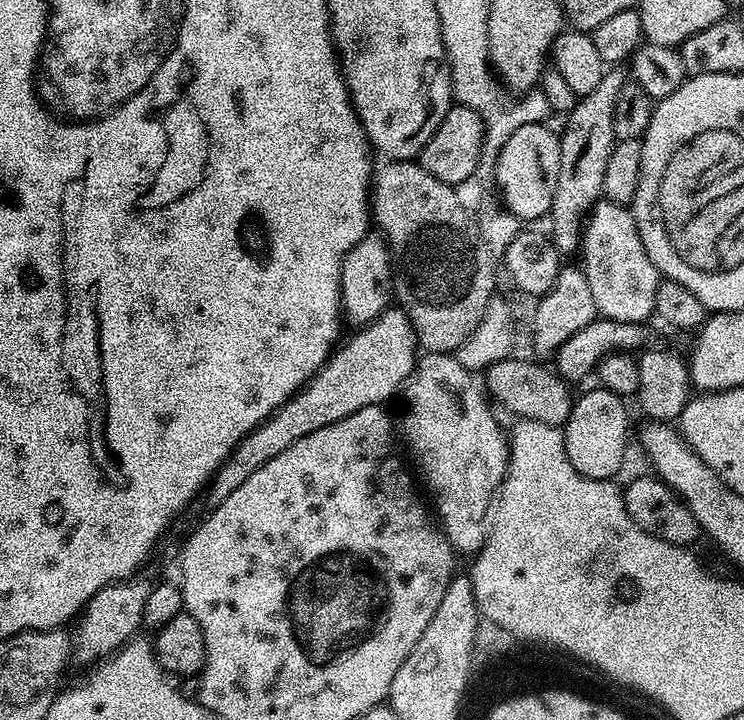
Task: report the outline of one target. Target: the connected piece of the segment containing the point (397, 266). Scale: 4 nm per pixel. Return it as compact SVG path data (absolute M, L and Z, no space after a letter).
M394 160L384 162L381 168L379 165L375 169L374 179L370 185L370 220L375 227L376 224L380 227L377 228L379 235L383 236L388 242L388 253L392 255L392 291L394 300L398 307L410 318L410 322L416 331L417 345L425 353L455 353L456 348L462 346L462 342L466 342L466 338L470 338L474 326L478 326L478 322L482 322L482 314L486 314L486 306L498 292L498 288L496 288L496 268L492 265L494 257L488 252L488 248L480 236L477 217L473 215L470 209L458 202L453 185L446 182L438 182L438 178L434 178L434 174L422 170L422 166L418 162Z

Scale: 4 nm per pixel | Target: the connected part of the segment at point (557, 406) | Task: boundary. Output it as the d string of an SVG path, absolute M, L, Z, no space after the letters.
M509 358L502 362L494 362L494 366L486 369L482 376L482 384L487 395L499 407L505 408L519 419L530 419L534 422L545 423L563 429L564 423L570 418L574 393L572 394L569 381L557 374L551 367L543 368L535 359L516 360Z

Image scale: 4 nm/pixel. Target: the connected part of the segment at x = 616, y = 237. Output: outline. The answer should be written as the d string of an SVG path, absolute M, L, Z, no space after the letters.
M605 199L593 205L582 228L578 256L584 259L582 267L586 282L590 282L594 306L603 319L631 324L644 324L653 319L654 294L658 294L662 277L654 262L650 262L638 226L625 205Z

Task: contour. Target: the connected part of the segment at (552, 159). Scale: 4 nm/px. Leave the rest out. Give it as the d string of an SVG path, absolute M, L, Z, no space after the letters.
M547 123L518 126L506 141L506 146L495 153L496 184L500 187L503 207L519 220L529 222L539 216L547 217L552 210L554 194L558 186L560 165L560 138L548 129Z

